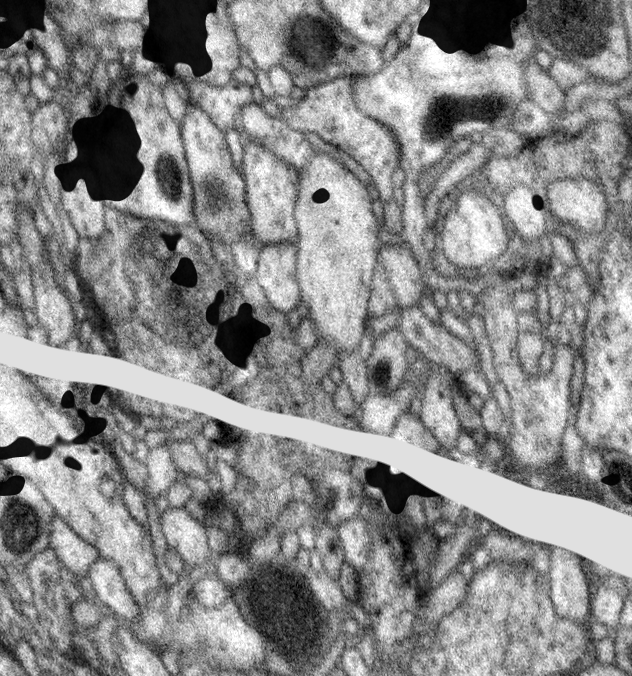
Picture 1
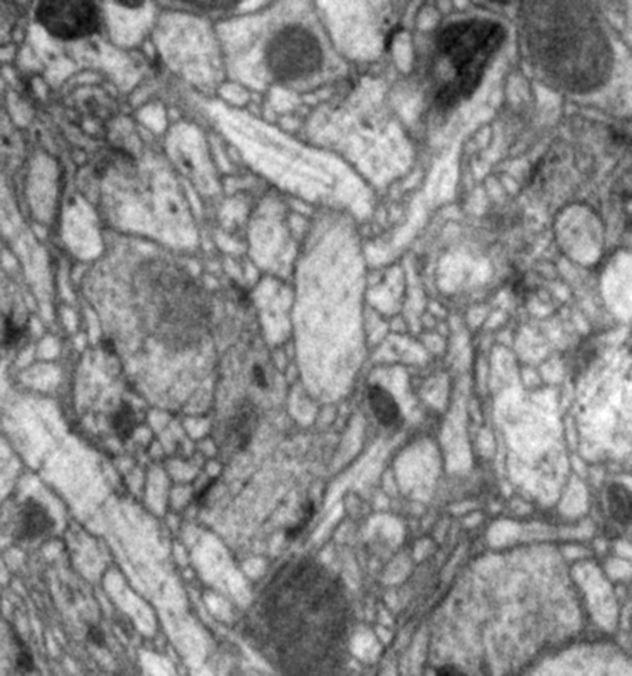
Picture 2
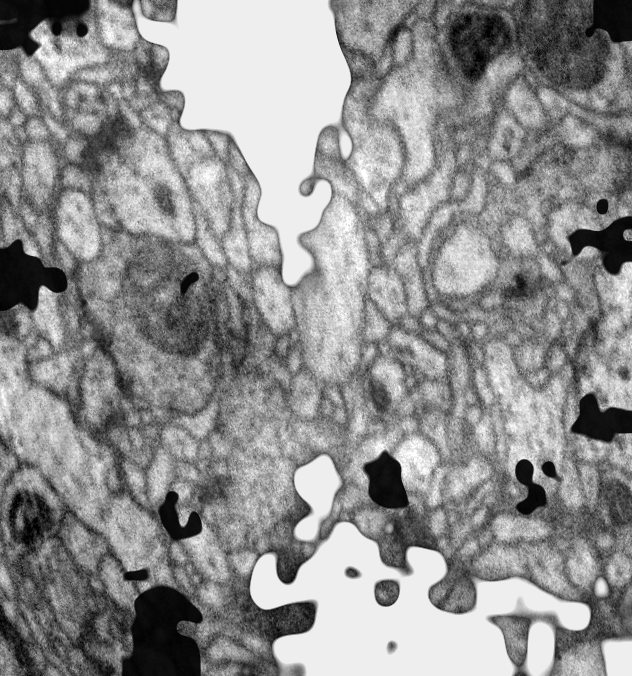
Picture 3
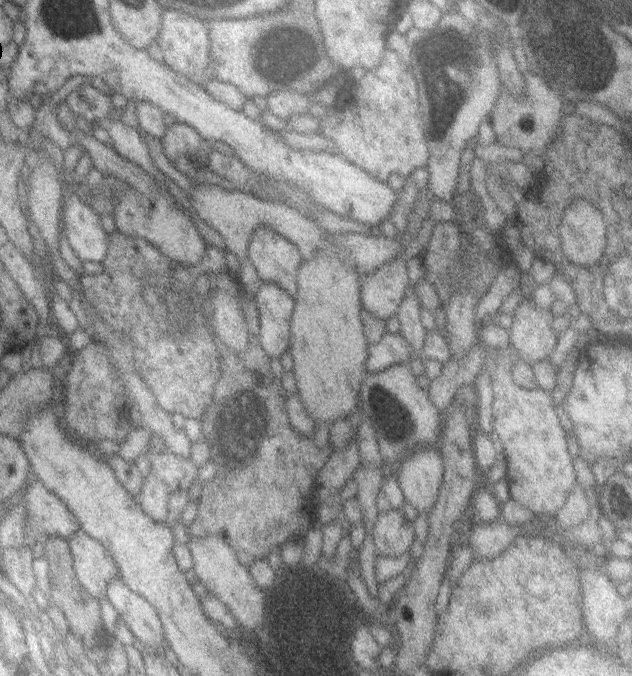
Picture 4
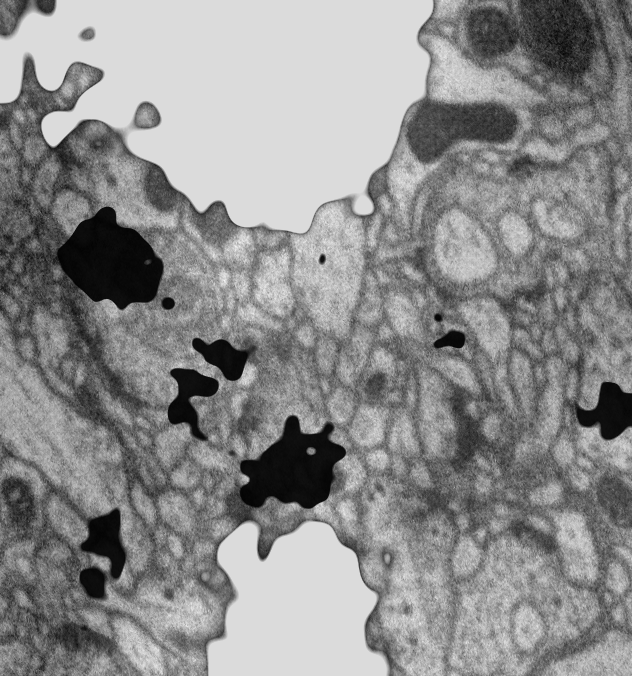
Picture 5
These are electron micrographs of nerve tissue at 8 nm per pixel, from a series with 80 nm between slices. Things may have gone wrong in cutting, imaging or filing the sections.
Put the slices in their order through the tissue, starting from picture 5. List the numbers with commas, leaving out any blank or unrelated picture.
5, 1, 3, 2, 4

